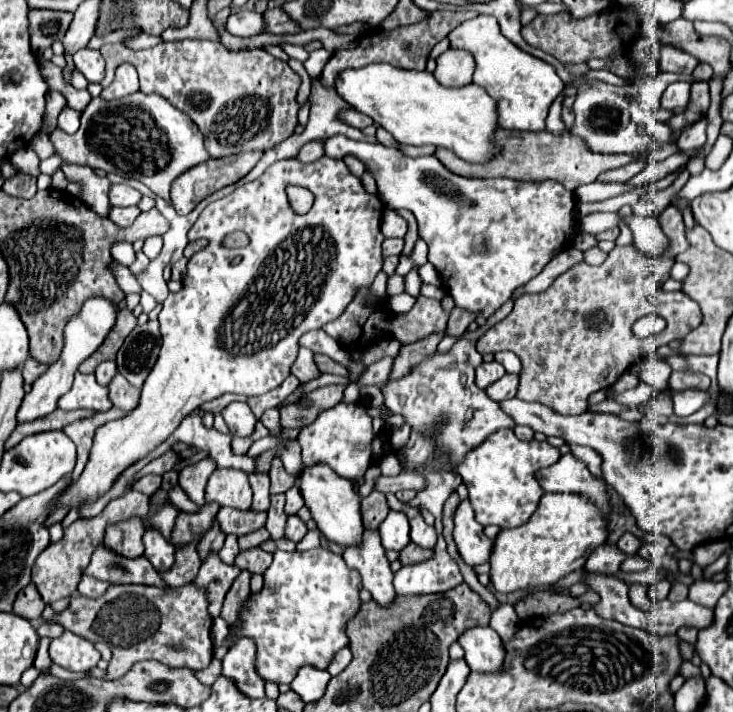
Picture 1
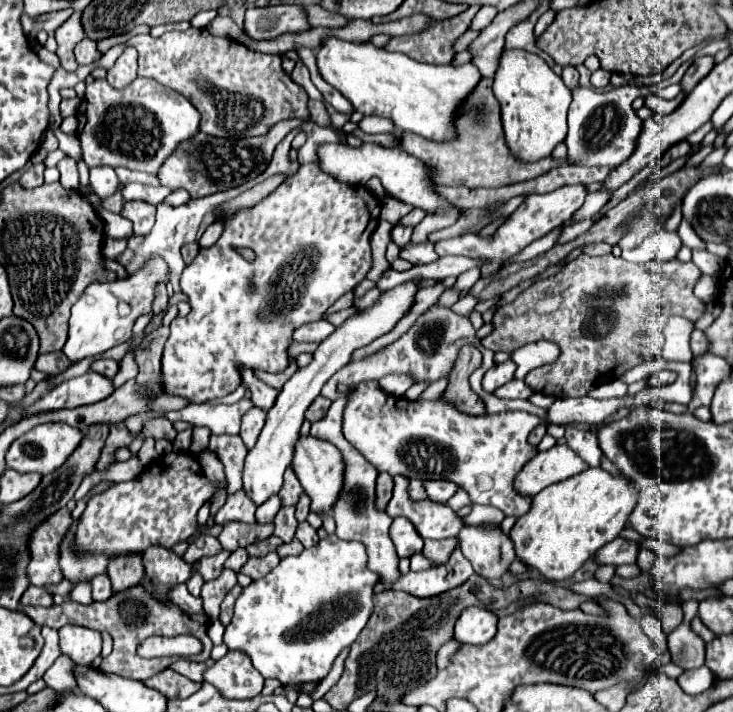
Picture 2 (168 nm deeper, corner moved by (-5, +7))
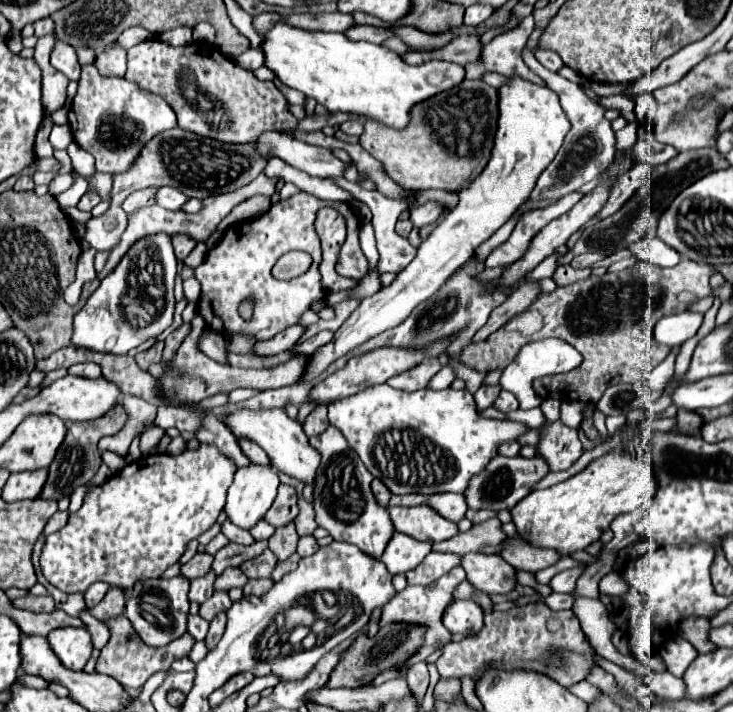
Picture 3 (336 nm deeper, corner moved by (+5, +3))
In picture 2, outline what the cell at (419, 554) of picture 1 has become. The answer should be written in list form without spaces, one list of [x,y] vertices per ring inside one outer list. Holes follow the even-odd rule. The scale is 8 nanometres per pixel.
[[[449,538],[449,540],[425,540],[425,546],[421,550],[421,554],[431,560],[431,562],[447,562],[447,556],[451,554],[451,550],[457,546],[457,538]]]

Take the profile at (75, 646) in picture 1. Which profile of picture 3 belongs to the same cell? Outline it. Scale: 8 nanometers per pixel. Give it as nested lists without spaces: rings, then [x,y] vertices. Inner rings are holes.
[[[75,626],[55,628],[49,632],[47,640],[57,658],[61,660],[61,664],[71,670],[83,670],[93,650],[89,632],[85,628],[75,628]]]

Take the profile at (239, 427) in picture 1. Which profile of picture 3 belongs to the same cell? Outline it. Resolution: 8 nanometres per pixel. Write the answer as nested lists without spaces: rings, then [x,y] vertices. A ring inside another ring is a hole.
[[[239,440],[241,444],[241,450],[243,454],[253,462],[253,464],[261,464],[261,466],[271,466],[271,460],[269,456],[265,454],[265,450],[261,450],[255,442],[249,442],[249,440]]]

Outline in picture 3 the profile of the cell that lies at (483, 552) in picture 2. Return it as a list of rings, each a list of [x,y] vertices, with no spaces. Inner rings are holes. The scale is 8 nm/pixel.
[[[469,552],[463,556],[463,568],[467,572],[467,580],[485,594],[509,594],[517,584],[513,582],[515,568],[509,562],[505,562],[501,556],[485,556],[481,552]]]

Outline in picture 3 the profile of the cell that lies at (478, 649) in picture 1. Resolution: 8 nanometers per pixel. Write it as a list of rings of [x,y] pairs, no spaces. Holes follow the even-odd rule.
[[[455,600],[445,608],[443,624],[451,630],[451,634],[477,634],[477,630],[483,626],[483,616],[483,608],[473,600]]]

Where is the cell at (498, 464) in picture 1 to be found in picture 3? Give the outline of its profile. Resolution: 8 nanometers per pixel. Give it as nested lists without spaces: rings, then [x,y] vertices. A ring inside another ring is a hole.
[[[379,384],[357,392],[353,398],[343,398],[341,402],[329,404],[329,422],[339,428],[347,438],[349,446],[359,454],[367,470],[379,478],[391,494],[439,494],[439,492],[461,492],[465,490],[469,478],[483,470],[489,458],[497,454],[501,442],[511,442],[527,428],[511,420],[489,420],[477,414],[473,396],[467,390],[395,390],[389,384]]]

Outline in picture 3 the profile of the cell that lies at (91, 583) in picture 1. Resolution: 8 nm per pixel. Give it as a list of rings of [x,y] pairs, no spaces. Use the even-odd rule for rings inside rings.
[[[95,582],[87,592],[85,592],[85,604],[87,608],[93,608],[95,604],[99,604],[103,600],[103,596],[109,592],[109,584],[101,584],[101,582]]]

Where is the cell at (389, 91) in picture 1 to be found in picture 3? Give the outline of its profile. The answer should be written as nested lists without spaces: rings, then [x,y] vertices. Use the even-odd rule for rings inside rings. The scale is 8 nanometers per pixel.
[[[277,22],[263,34],[261,50],[265,54],[265,66],[283,84],[303,92],[309,98],[315,98],[329,112],[355,112],[355,114],[385,122],[387,126],[393,126],[393,128],[405,128],[405,122],[409,122],[409,110],[413,104],[423,102],[423,98],[431,98],[433,94],[439,94],[441,90],[449,90],[461,84],[465,76],[463,66],[457,66],[453,62],[429,60],[421,66],[411,66],[397,52],[385,46],[377,46],[371,42],[353,42],[345,38],[345,34],[335,34],[335,32],[309,32],[309,30],[291,26],[287,22]]]

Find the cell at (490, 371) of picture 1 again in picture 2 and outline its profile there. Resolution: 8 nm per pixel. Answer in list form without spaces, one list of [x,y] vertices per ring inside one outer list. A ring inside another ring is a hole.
[[[507,360],[503,364],[495,364],[493,368],[489,368],[485,372],[485,376],[483,376],[483,388],[487,392],[493,392],[497,386],[501,386],[501,384],[505,384],[505,382],[509,382],[513,378],[509,362],[513,362],[513,360]]]

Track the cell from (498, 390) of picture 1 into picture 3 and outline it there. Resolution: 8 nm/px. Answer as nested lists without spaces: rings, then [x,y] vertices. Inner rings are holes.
[[[501,390],[497,402],[495,402],[495,408],[501,410],[501,412],[509,412],[509,410],[517,410],[519,408],[519,402],[515,398],[515,394],[507,392],[507,390]]]

